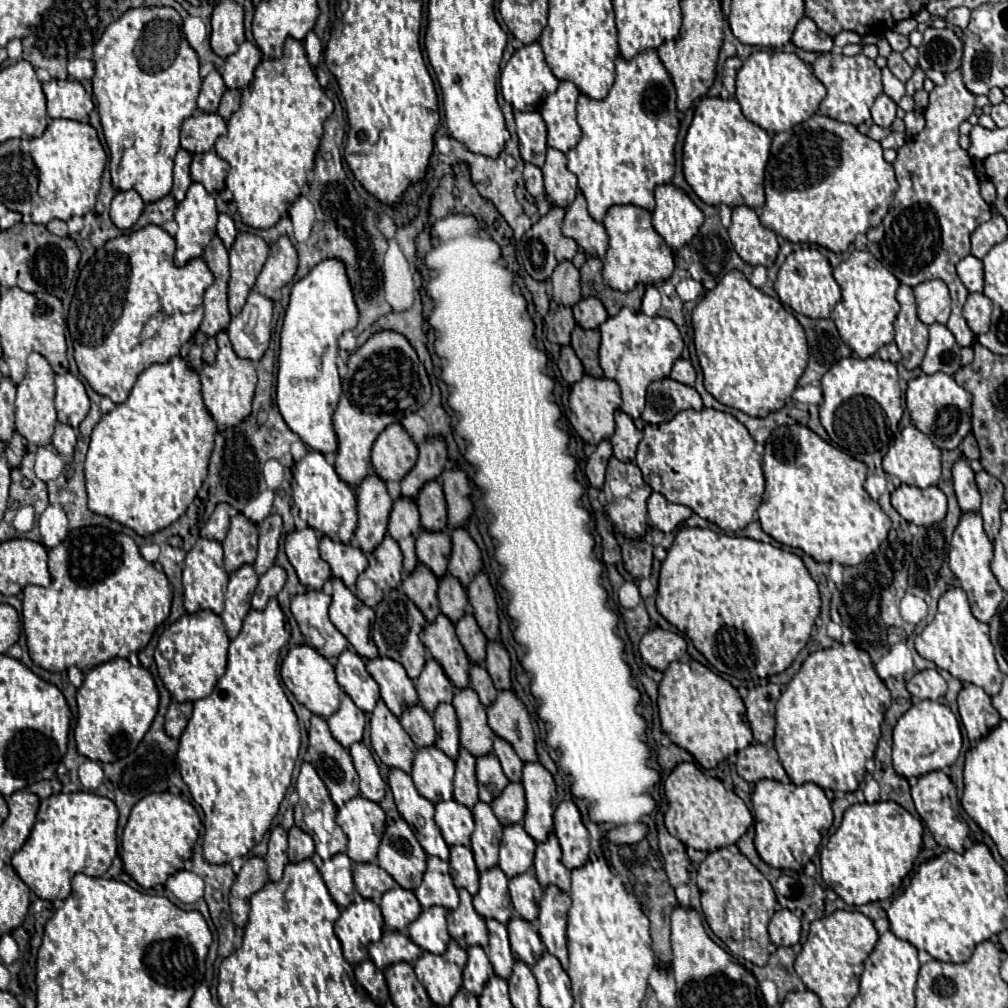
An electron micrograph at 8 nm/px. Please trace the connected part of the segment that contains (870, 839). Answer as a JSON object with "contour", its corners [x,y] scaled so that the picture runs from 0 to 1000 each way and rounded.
{"contour":[[[890,796],[846,798],[838,804],[836,815],[822,835],[814,841],[814,869],[818,877],[842,899],[856,899],[870,893],[884,891],[896,877],[896,871],[906,863],[916,833],[916,817],[906,812]]]}

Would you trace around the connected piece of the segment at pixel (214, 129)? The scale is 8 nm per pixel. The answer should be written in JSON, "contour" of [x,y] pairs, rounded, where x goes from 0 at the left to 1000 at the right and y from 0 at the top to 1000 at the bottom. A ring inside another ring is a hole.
{"contour":[[[193,111],[180,125],[180,147],[195,153],[211,149],[211,143],[217,135],[223,135],[223,119],[217,113]]]}

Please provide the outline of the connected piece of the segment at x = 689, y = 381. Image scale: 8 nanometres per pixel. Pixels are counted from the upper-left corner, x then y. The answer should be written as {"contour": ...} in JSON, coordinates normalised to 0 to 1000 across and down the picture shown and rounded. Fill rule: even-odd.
{"contour":[[[674,355],[674,357],[670,359],[670,363],[668,363],[664,375],[670,377],[670,379],[676,379],[676,381],[688,383],[688,381],[689,381],[689,367],[688,367],[688,363],[686,363],[684,357]]]}

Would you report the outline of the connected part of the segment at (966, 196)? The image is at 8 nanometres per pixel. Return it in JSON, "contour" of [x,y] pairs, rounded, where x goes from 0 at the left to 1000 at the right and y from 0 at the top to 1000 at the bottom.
{"contour":[[[949,69],[949,71],[938,73],[938,83],[926,87],[926,91],[922,93],[922,105],[916,111],[916,115],[920,119],[916,131],[912,131],[904,141],[900,141],[896,147],[890,149],[890,159],[886,161],[886,167],[888,167],[892,187],[890,187],[888,196],[884,200],[882,212],[876,216],[876,220],[870,226],[864,226],[860,230],[862,250],[870,258],[874,258],[876,264],[894,282],[900,282],[906,286],[922,276],[934,276],[939,282],[939,286],[943,290],[943,298],[945,298],[943,315],[939,319],[939,325],[943,327],[943,331],[947,333],[951,343],[961,343],[965,337],[965,329],[961,327],[961,323],[955,315],[955,302],[957,302],[961,290],[953,282],[953,278],[947,270],[947,264],[951,258],[955,258],[961,252],[963,230],[971,222],[975,222],[983,216],[983,204],[971,192],[971,179],[967,175],[965,161],[963,161],[961,153],[949,141],[951,139],[951,123],[965,113],[965,107],[967,107],[967,95],[957,87],[957,83],[953,79],[953,71]]]}

